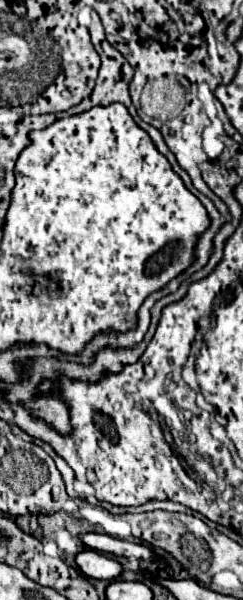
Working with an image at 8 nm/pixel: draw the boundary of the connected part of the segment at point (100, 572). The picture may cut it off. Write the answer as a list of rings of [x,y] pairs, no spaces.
[[[84,550],[76,556],[78,568],[88,576],[88,578],[98,578],[98,580],[114,580],[122,574],[122,564],[114,558],[108,558],[102,552],[96,550]]]

